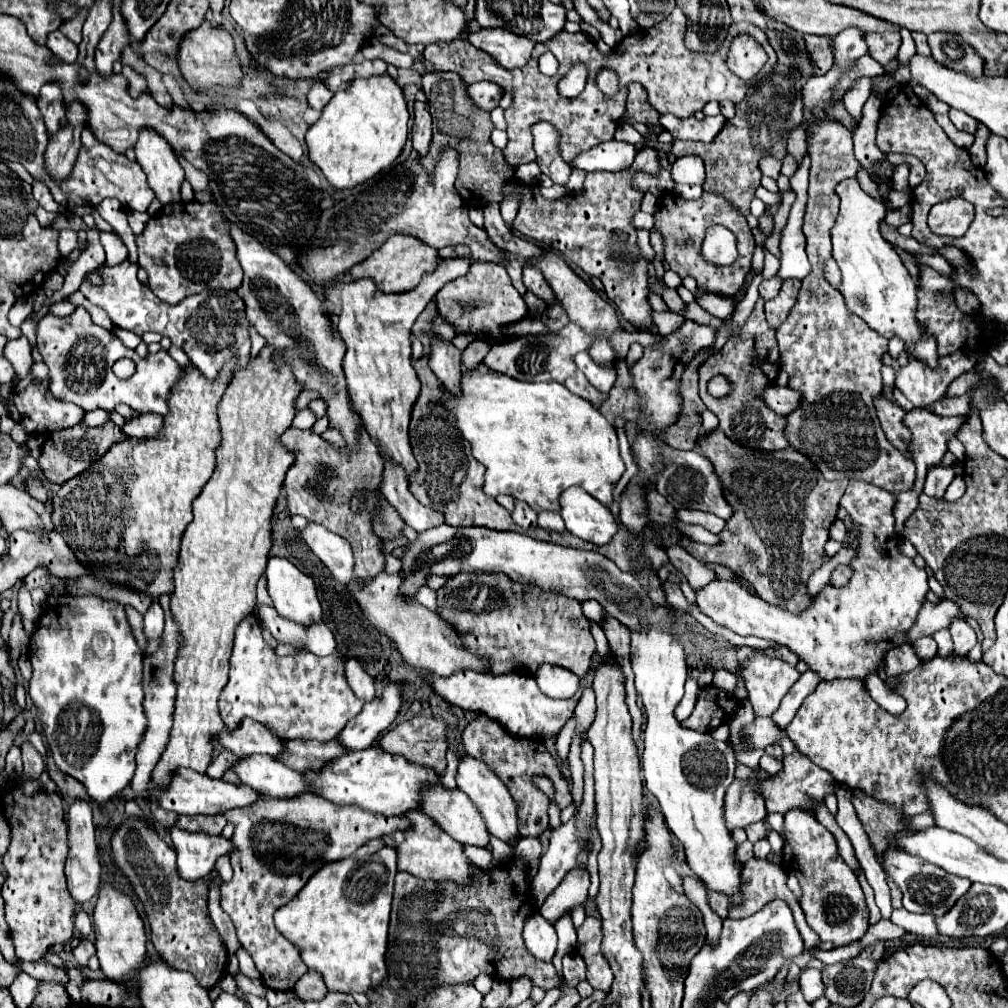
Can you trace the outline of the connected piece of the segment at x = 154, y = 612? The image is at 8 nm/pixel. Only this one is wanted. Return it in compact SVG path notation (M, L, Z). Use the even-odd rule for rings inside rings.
M156 601L148 613L144 615L144 631L148 639L158 639L162 637L162 627L164 627L164 611L160 607L160 603Z

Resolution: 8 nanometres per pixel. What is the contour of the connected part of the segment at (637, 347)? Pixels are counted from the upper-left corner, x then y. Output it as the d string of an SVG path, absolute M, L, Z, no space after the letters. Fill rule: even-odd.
M638 343L630 346L626 359L619 360L617 365L617 379L614 387L608 393L608 401L600 407L602 415L614 419L616 415L626 417L627 421L636 422L640 417L640 401L632 386L630 367L634 365L643 353L643 347Z

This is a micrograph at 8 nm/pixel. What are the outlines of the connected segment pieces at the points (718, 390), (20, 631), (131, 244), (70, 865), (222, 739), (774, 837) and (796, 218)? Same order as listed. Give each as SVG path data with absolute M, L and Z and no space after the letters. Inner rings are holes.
M714 377L710 383L708 383L708 391L714 395L714 397L722 397L722 395L726 395L728 391L732 389L732 385L730 385L730 381L726 381L726 377Z
M16 613L14 615L14 623L12 623L12 629L10 629L10 651L12 651L12 657L20 657L22 655L22 643L28 643L28 635L22 627L22 615Z
M104 199L96 209L98 209L98 213L112 225L112 229L114 229L116 233L120 233L120 237L128 249L128 260L131 263L137 264L138 247L132 229L130 229L130 225L128 225L128 215L126 215L126 211L122 209L120 201Z
M74 801L74 805L68 811L68 859L66 859L66 885L72 895L72 899L82 905L90 901L98 889L100 889L100 875L102 865L98 859L98 845L94 839L94 823L92 823L92 809L86 801Z
M244 719L238 729L228 733L222 729L222 733L216 737L216 741L236 753L238 757L250 757L250 755L270 755L280 757L284 753L284 739L268 731L262 723Z
M766 817L764 818L765 825L769 828L768 832L768 841L771 845L771 852L772 854L780 853L783 847L783 839L781 838L780 834L774 831L768 821L766 821Z
M808 155L802 161L802 167L790 177L792 191L796 193L796 201L792 205L790 217L786 227L780 233L780 261L782 267L778 271L780 277L784 279L804 279L812 269L806 257L806 237L802 233L802 219L804 219L804 209L806 209L806 189L808 189Z

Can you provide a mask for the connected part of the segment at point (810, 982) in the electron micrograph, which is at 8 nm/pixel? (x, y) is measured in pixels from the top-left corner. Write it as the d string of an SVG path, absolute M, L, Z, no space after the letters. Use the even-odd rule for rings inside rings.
M807 968L802 971L798 979L800 991L804 993L806 1001L812 1004L818 997L824 996L824 984L821 978L821 971L814 968Z

